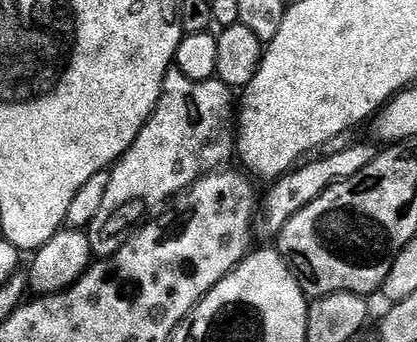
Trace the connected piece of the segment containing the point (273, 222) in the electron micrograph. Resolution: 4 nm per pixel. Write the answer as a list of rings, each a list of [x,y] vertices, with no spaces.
[[[351,143],[346,149],[339,151],[339,155],[318,156],[317,161],[311,162],[310,165],[302,164],[286,173],[285,176],[276,178],[270,184],[273,186],[270,187],[269,194],[266,197],[264,194],[263,197],[263,217],[265,213],[266,227],[273,232],[273,235],[280,234],[281,228],[296,213],[303,211],[303,207],[307,207],[315,199],[319,199],[319,195],[323,195],[323,191],[330,189],[336,181],[346,181],[359,175],[359,171],[363,171],[363,167],[367,167],[377,158],[378,152],[378,146]]]

